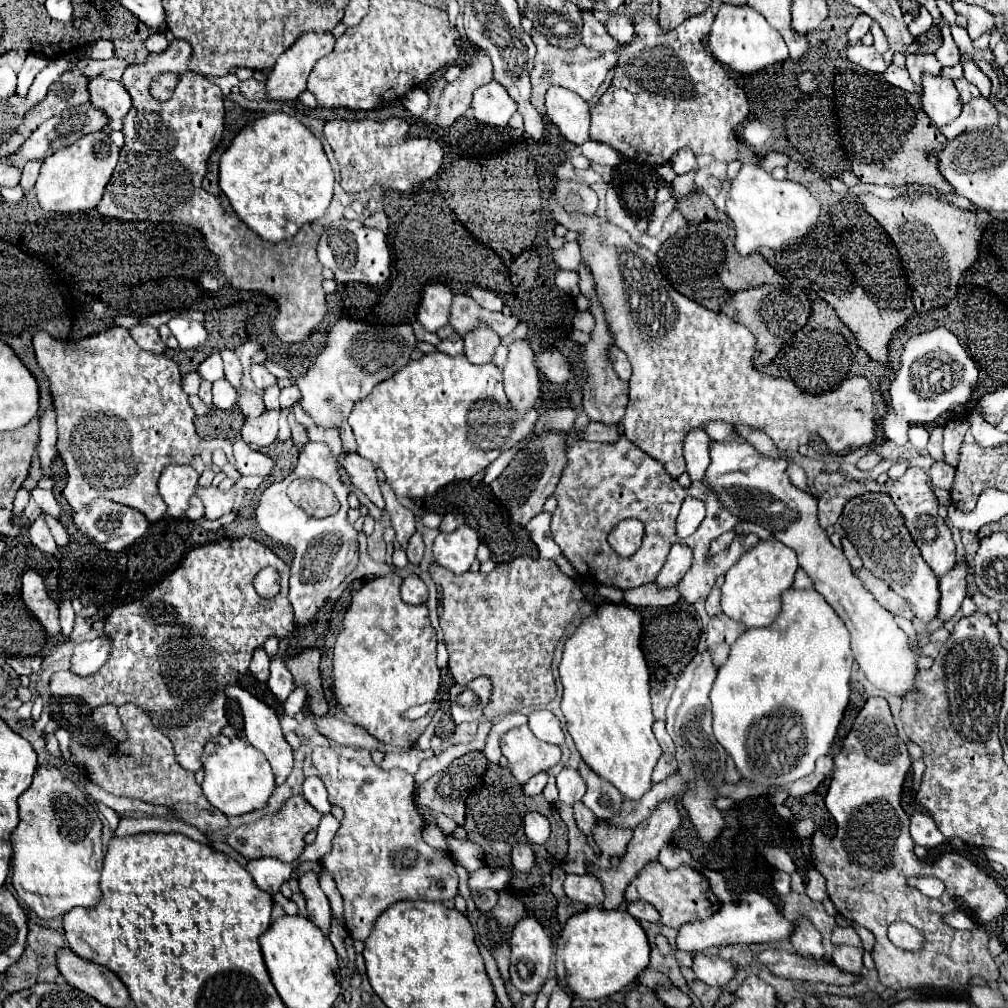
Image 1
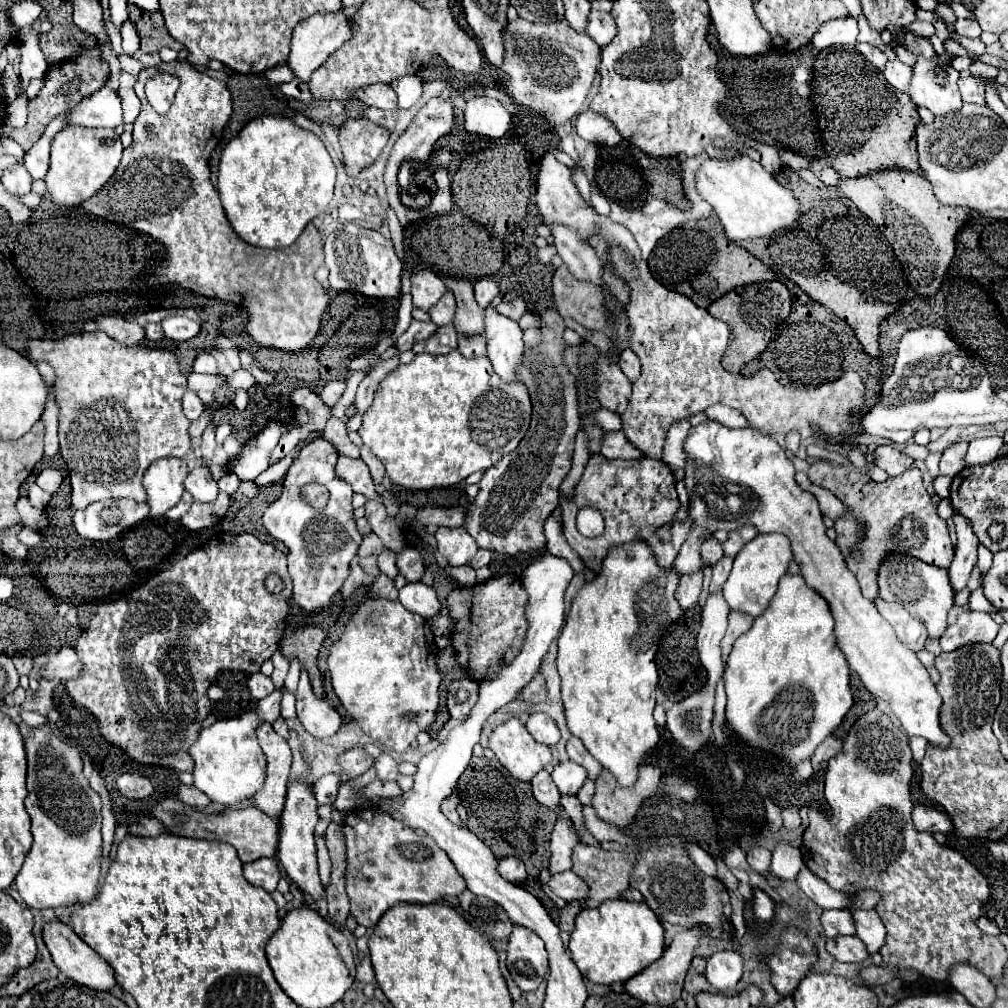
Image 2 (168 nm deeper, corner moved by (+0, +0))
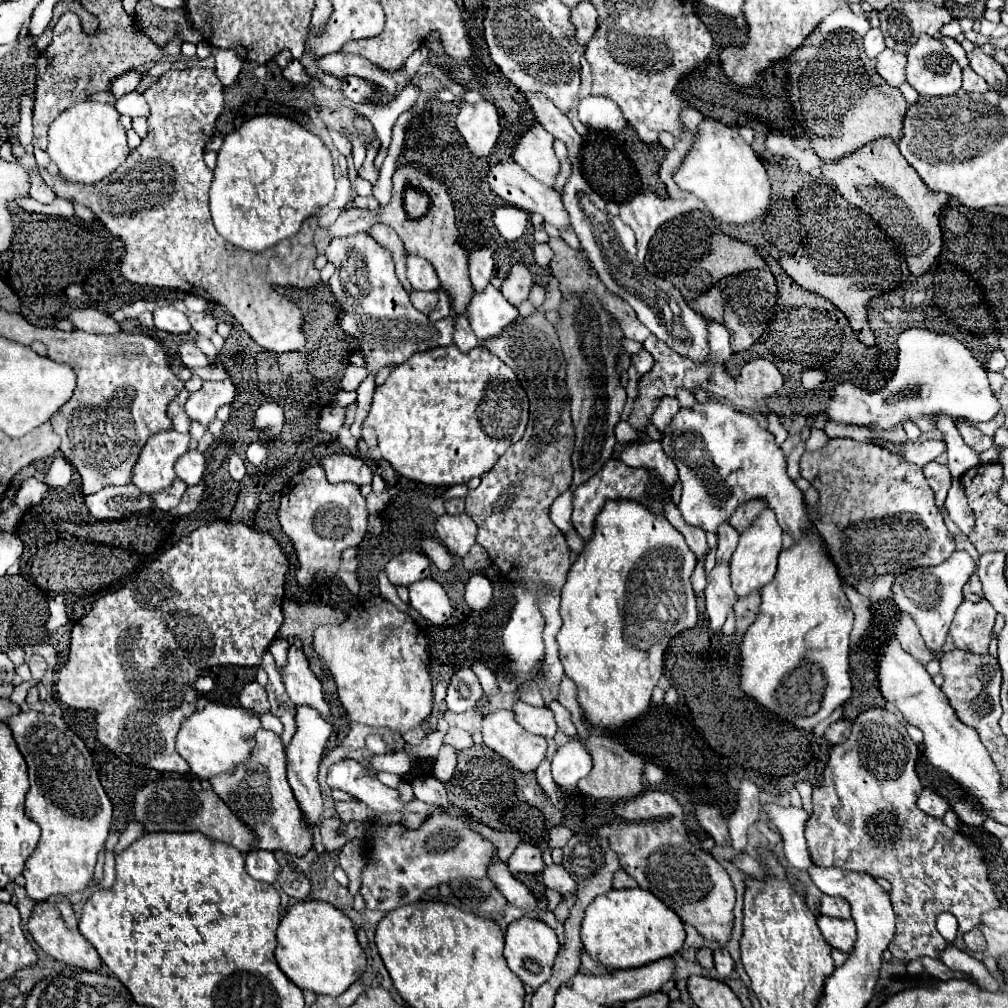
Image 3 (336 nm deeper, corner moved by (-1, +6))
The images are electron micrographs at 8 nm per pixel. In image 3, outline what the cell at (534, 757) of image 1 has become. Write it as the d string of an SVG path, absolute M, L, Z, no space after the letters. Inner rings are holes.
M496 710L482 720L484 744L510 760L520 772L534 772L546 758L546 740L530 734L516 720L512 710Z

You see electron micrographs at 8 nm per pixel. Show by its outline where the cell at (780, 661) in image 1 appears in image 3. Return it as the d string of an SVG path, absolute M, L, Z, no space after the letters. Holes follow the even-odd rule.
M806 530L800 542L780 552L776 576L762 588L760 614L740 646L742 690L796 728L812 730L852 696L852 620L838 570L824 542Z

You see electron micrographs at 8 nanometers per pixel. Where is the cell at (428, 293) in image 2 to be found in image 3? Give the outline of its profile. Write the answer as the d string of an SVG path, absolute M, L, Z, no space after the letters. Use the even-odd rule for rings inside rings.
M420 256L406 258L406 276L414 290L438 290L440 280L432 264Z

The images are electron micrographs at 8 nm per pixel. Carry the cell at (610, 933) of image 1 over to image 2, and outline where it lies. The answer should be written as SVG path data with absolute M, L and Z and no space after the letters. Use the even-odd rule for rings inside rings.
M607 900L597 908L583 908L577 914L575 930L571 932L569 952L583 978L601 986L611 986L615 982L627 982L629 978L639 974L643 968L653 964L663 954L663 946L665 946L663 928L647 904L637 904L627 900Z

